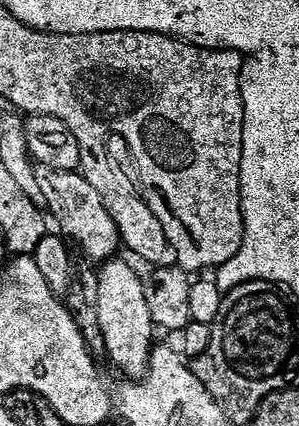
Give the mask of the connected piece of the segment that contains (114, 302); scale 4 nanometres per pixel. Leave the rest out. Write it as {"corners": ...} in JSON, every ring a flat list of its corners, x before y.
{"corners":[[112,258,98,269,101,332,107,347,106,359,112,360,127,375,124,377,139,378,146,373,151,359,157,327,145,302,144,277,138,276,125,261,119,259]]}

